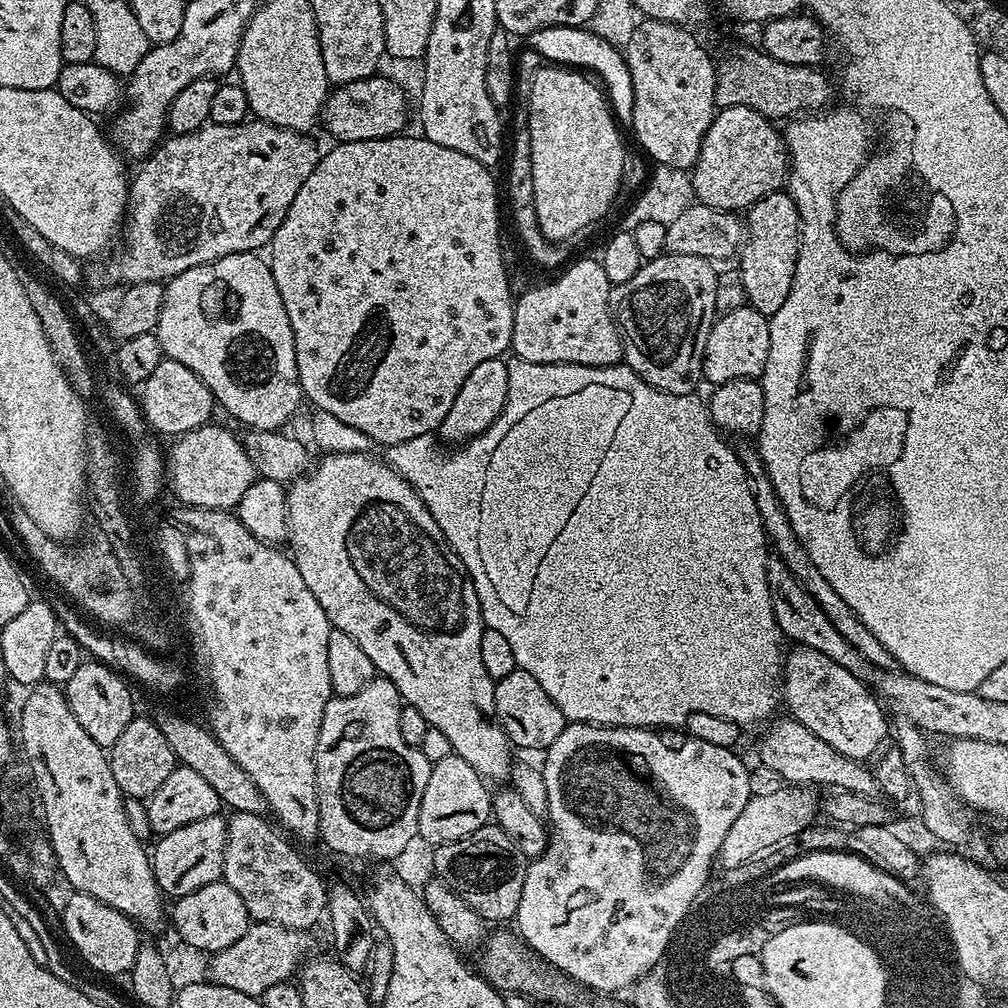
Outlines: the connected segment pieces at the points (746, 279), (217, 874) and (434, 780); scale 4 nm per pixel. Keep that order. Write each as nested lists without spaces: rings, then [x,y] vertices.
[[[787,191],[766,194],[747,209],[746,239],[738,253],[738,271],[751,308],[771,318],[782,302],[786,302],[786,294],[790,294],[790,286],[794,282],[799,249],[800,215],[794,198]]]
[[[217,814],[210,818],[198,818],[196,822],[190,822],[174,830],[163,833],[160,840],[153,848],[150,848],[150,859],[152,861],[152,873],[156,879],[156,885],[160,887],[165,897],[179,898],[198,890],[207,884],[217,883],[224,874],[224,847],[226,846],[226,834],[228,825],[223,815]]]
[[[451,754],[433,763],[418,810],[416,831],[419,839],[429,840],[432,846],[439,846],[481,831],[493,819],[493,797],[487,786],[485,777],[479,776],[474,766],[470,766],[470,762],[461,756]]]

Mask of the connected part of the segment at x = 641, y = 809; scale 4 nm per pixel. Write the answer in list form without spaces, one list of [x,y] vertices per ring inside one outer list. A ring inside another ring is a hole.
[[[583,722],[565,723],[562,734],[548,749],[548,756],[542,764],[546,786],[548,814],[546,824],[550,831],[545,850],[527,865],[522,886],[522,898],[514,917],[518,935],[533,952],[548,961],[564,975],[576,981],[585,989],[598,994],[598,968],[612,966],[614,962],[634,962],[637,973],[652,964],[664,948],[664,936],[684,912],[685,905],[697,901],[696,895],[713,875],[712,870],[718,860],[718,853],[734,818],[742,812],[742,806],[754,794],[752,780],[748,777],[748,768],[734,754],[731,747],[714,746],[701,738],[688,735],[684,730],[657,730],[655,728],[621,728],[607,724],[585,724]]]

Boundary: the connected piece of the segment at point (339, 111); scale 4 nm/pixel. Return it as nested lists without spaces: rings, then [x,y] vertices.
[[[380,75],[367,76],[349,84],[333,87],[324,99],[322,128],[333,136],[333,141],[349,144],[363,140],[381,140],[387,136],[399,136],[405,131],[410,100],[403,87]]]

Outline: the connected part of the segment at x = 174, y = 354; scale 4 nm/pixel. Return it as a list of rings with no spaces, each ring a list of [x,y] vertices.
[[[232,252],[171,277],[164,284],[162,308],[154,331],[161,353],[167,359],[182,362],[186,370],[194,370],[206,382],[213,401],[219,407],[221,404],[238,423],[245,424],[245,429],[283,429],[302,401],[286,306],[282,306],[282,294],[278,294],[269,261],[256,252]]]

